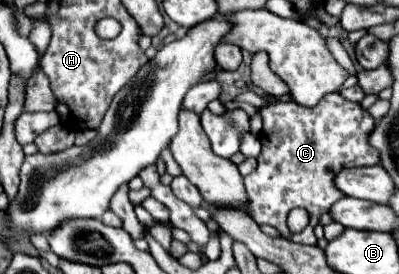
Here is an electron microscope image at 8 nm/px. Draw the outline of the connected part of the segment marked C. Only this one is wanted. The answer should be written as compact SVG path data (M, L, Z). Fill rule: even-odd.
M339 92L323 96L323 100L313 108L299 106L293 100L277 102L261 108L261 118L263 130L259 140L263 150L257 158L259 166L245 176L249 212L253 220L277 228L293 242L315 244L313 228L319 224L319 216L329 212L337 200L345 198L345 194L335 186L335 174L343 168L379 164L379 150L367 142L371 130L375 130L375 120L359 102L349 102ZM297 206L309 212L309 224L303 232L291 236L287 214Z

